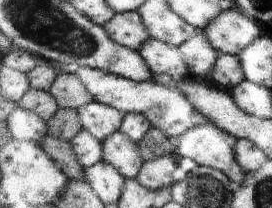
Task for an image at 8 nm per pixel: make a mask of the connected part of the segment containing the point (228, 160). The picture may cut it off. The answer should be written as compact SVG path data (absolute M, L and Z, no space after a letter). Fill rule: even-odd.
M211 125L197 126L175 139L176 151L182 157L190 157L200 165L225 171L237 185L244 183L247 177L237 161L237 143L235 135Z

